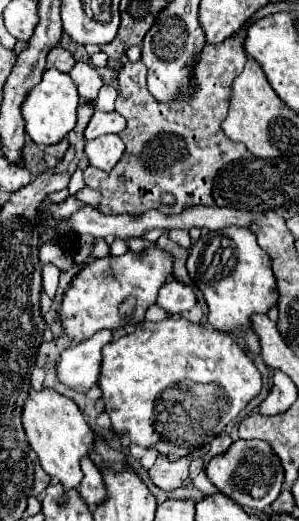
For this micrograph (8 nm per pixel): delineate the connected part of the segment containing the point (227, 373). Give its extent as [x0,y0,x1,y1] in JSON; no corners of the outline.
[98,319,262,457]

